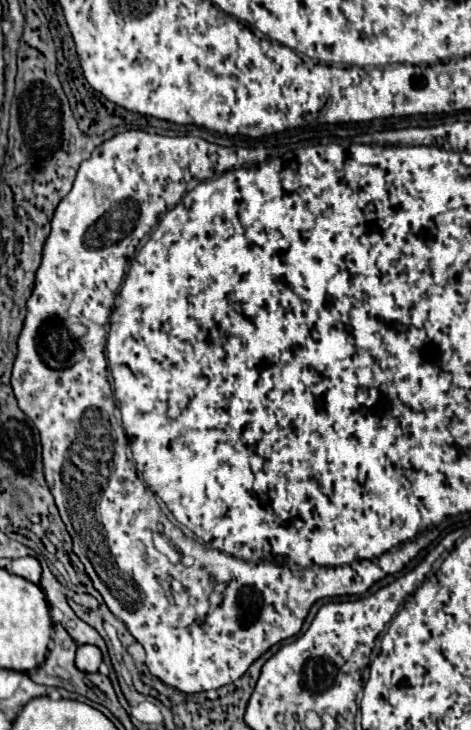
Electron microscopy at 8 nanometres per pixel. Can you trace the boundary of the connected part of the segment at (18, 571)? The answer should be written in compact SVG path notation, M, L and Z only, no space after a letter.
M26 556L26 558L16 558L12 560L12 566L10 566L10 572L16 574L16 576L22 576L34 584L40 582L40 574L42 574L42 568L40 568L40 562L32 556Z

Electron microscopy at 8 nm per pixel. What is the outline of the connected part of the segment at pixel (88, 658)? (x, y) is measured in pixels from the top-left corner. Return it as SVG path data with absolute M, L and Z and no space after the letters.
M92 644L78 646L76 666L78 666L82 672L98 672L100 662L102 662L102 652L100 652L100 648L96 648L96 646L92 646Z

